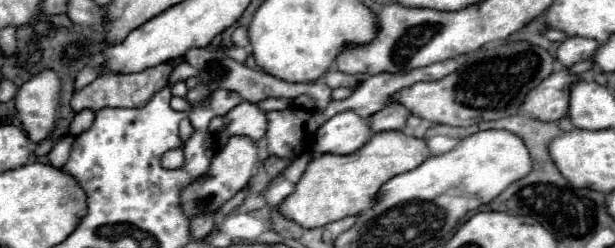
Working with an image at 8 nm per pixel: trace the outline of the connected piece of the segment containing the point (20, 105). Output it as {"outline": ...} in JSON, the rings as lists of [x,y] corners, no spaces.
{"outline":[[[46,68],[26,80],[16,98],[18,118],[34,144],[40,144],[54,132],[56,112],[60,102],[60,78],[54,70]]]}

